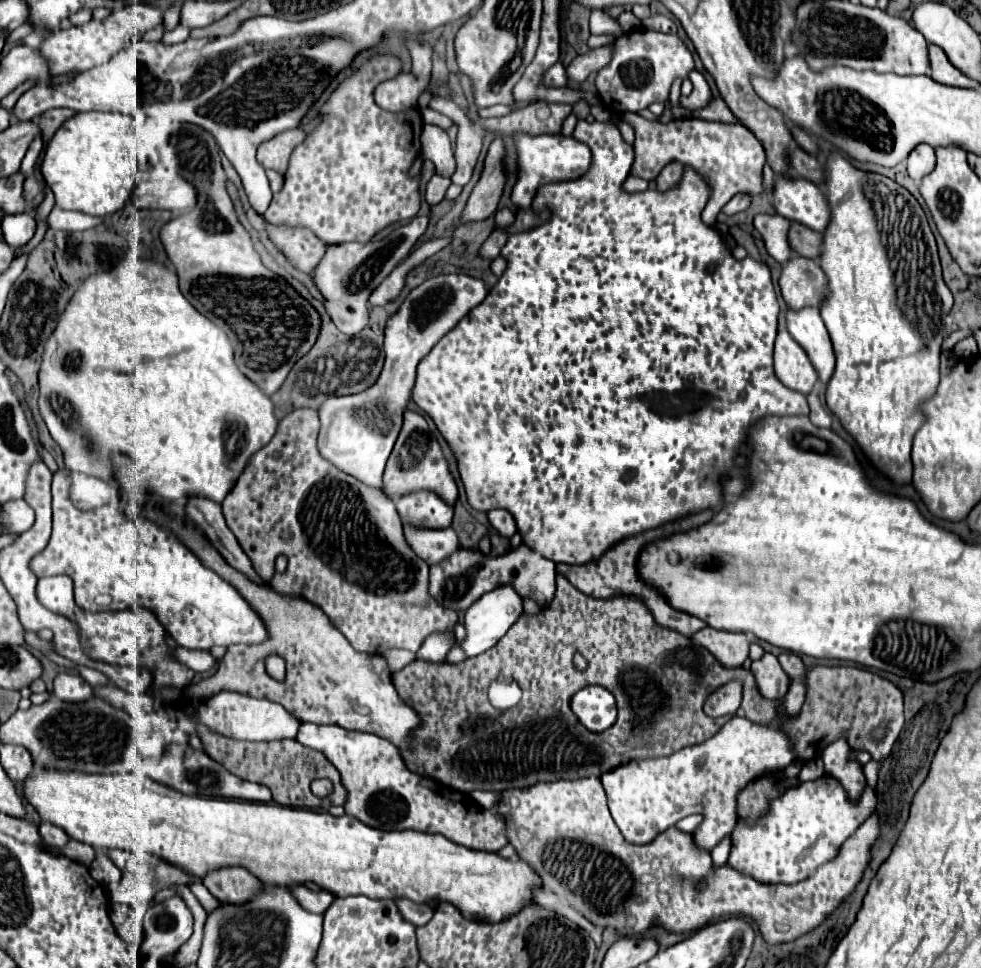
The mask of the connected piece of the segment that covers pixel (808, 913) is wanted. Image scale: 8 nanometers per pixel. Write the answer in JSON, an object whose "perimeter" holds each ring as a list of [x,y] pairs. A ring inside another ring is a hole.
{"perimeter":[[[577,778],[577,780],[555,780],[555,782],[541,782],[529,788],[513,788],[501,792],[501,800],[495,806],[495,812],[503,816],[505,832],[509,842],[515,846],[519,858],[523,858],[543,880],[543,884],[553,890],[557,896],[565,898],[575,910],[579,910],[589,922],[601,928],[615,928],[621,936],[633,934],[635,928],[641,924],[641,934],[649,932],[655,926],[665,928],[671,934],[687,934],[703,928],[709,920],[719,916],[747,916],[753,920],[769,944],[793,942],[799,936],[823,924],[827,916],[831,916],[841,902],[857,888],[871,862],[871,848],[881,834],[881,822],[877,810],[851,834],[839,848],[839,854],[833,860],[827,860],[819,866],[811,876],[797,884],[763,884],[755,878],[737,872],[729,862],[723,866],[715,866],[711,852],[697,846],[693,834],[681,832],[679,828],[671,826],[665,834],[659,834],[655,842],[645,846],[637,846],[625,842],[623,834],[619,832],[617,824],[613,822],[609,808],[607,808],[607,794],[599,778]],[[699,882],[705,882],[703,888],[697,888]],[[627,918],[635,918],[637,924],[627,928]]]}

